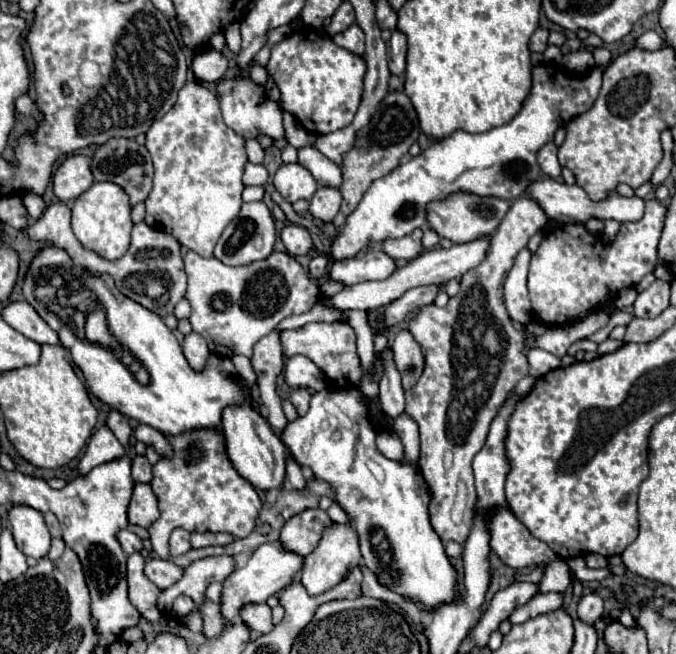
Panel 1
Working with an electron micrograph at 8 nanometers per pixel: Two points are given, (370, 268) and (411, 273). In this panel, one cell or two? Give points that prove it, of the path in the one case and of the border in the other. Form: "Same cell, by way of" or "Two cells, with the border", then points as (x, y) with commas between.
Two cells, with the border (346, 286), (353, 286), (355, 283), (370, 282), (372, 280), (388, 279), (398, 268)

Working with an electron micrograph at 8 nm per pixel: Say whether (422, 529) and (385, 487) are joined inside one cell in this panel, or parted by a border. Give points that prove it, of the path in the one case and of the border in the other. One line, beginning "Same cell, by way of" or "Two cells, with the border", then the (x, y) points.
Same cell, by way of (421, 519), (405, 507), (395, 495)

